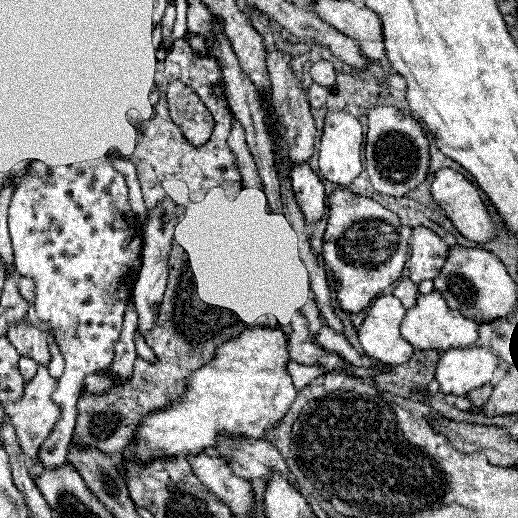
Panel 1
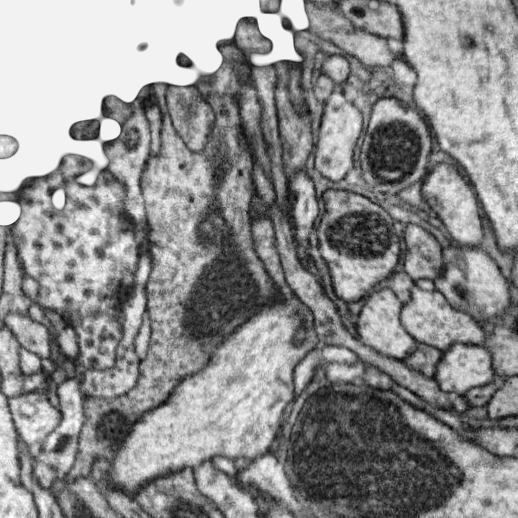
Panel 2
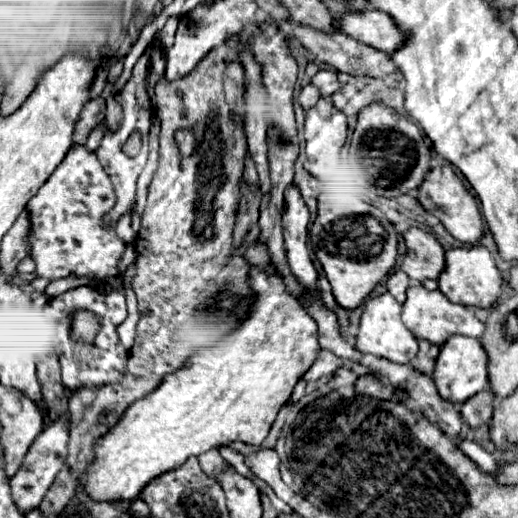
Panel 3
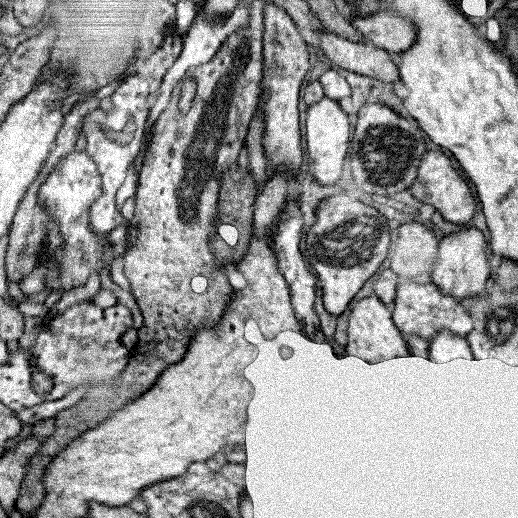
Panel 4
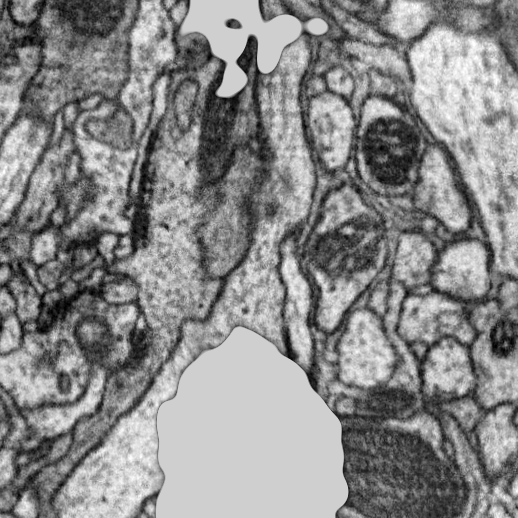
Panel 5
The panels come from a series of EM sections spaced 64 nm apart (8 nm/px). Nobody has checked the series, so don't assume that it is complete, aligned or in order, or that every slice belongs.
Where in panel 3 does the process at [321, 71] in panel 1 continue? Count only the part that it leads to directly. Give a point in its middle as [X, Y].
[326, 80]

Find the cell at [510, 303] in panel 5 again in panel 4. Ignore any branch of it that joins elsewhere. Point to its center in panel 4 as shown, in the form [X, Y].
[511, 275]

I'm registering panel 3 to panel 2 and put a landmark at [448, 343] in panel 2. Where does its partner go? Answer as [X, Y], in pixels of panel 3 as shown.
[448, 340]

